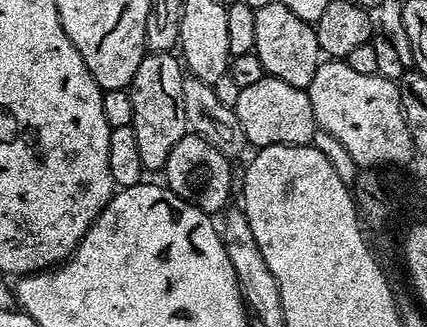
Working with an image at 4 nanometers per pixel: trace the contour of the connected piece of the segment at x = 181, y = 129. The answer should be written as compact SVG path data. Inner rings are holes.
M148 52L142 58L132 79L130 85L134 102L132 129L138 138L138 154L142 157L142 166L149 173L159 173L164 169L170 158L170 150L174 150L174 146L178 146L178 142L183 136L189 135L190 129L186 122L186 101L182 98L182 82L185 75L186 69L183 63L172 52Z

